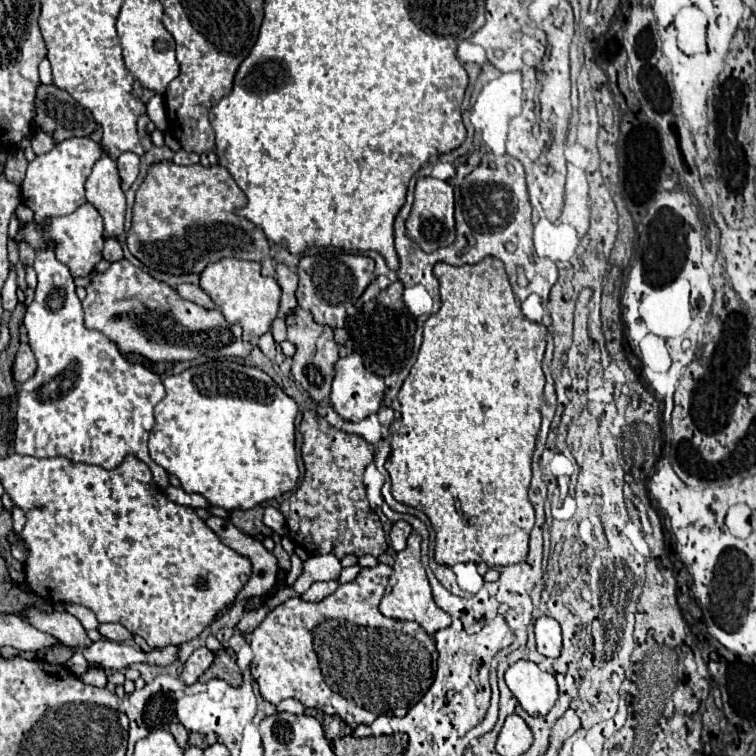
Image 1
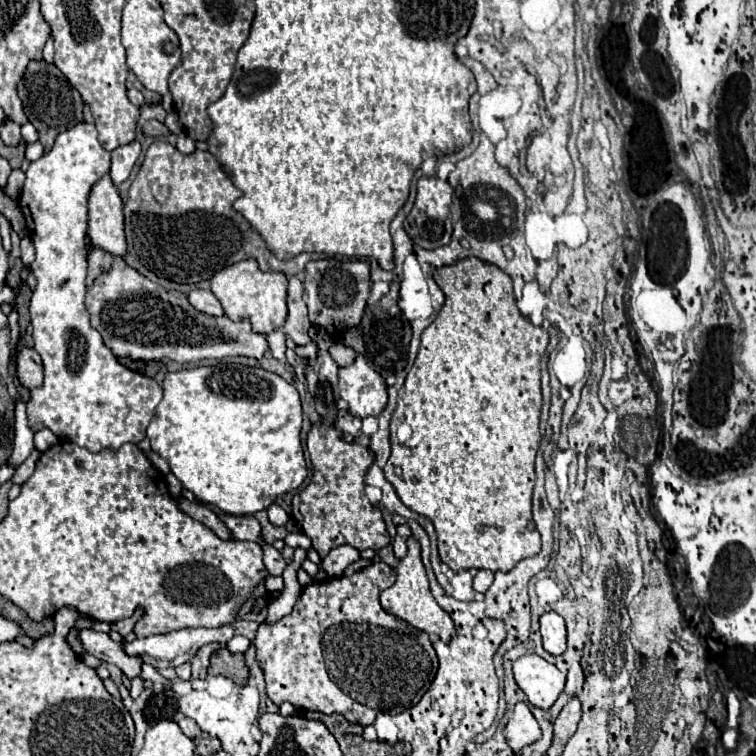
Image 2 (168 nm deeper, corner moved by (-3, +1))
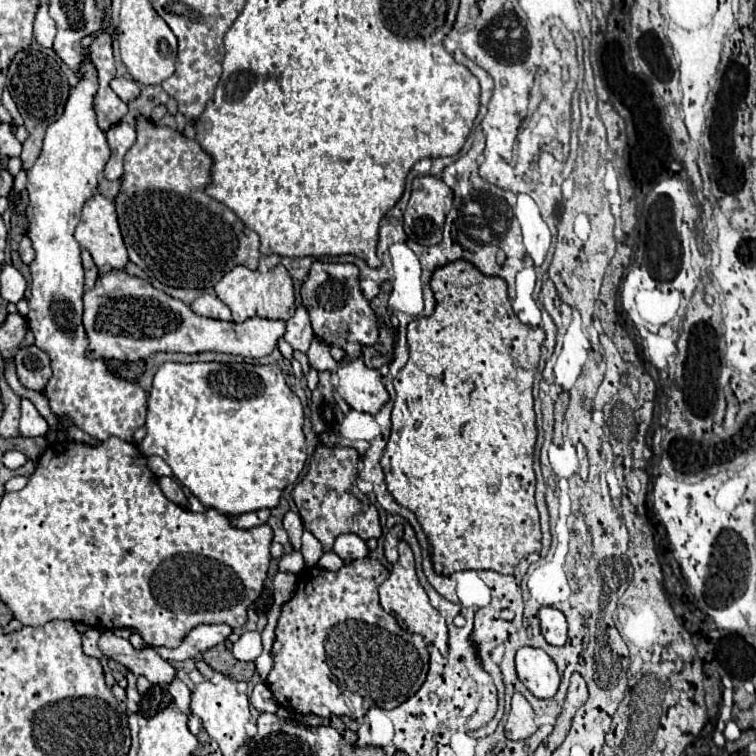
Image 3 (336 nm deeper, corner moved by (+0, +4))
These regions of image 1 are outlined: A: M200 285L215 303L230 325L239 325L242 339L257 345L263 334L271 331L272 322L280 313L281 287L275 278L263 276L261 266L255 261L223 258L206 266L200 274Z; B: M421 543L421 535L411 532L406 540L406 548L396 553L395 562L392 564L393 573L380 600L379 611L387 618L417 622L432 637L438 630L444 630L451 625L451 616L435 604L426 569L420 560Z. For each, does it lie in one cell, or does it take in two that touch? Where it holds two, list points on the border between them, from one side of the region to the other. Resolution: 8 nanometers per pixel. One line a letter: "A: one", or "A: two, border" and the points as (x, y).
A: one
B: one

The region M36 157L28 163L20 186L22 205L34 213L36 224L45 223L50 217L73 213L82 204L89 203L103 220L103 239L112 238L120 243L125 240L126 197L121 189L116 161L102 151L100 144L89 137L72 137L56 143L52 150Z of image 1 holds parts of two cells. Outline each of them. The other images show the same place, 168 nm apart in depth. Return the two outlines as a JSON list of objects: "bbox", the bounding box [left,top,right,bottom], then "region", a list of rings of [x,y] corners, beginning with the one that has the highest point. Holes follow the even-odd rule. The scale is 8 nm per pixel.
[{"bbox":[21,137,102,224],"region":[[[72,137],[55,144],[46,154],[37,155],[28,163],[21,183],[22,205],[33,213],[36,224],[45,223],[50,217],[59,217],[75,212],[86,203],[85,182],[95,162],[101,158],[102,148],[89,137]]]},{"bbox":[85,151,126,240],"region":[[[102,151],[85,182],[85,200],[99,212],[103,224],[103,239],[125,240],[126,197],[121,189],[117,164]]]}]

